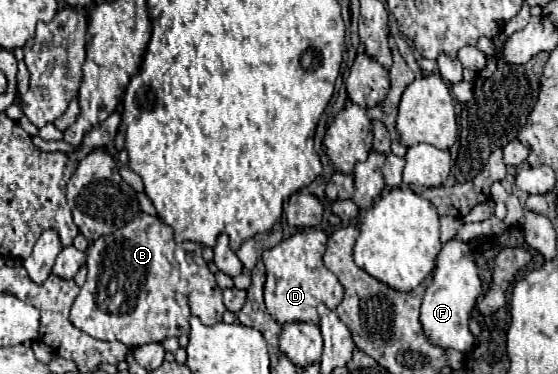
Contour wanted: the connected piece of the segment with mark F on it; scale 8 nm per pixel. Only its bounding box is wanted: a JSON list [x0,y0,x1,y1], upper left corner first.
[419,240,481,354]

